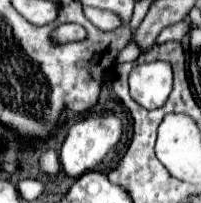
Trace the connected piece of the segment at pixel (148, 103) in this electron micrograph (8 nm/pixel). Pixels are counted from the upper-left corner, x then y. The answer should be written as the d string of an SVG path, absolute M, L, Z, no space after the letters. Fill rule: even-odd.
M153 61L133 67L129 75L131 97L145 109L157 109L173 89L171 67L165 61Z

